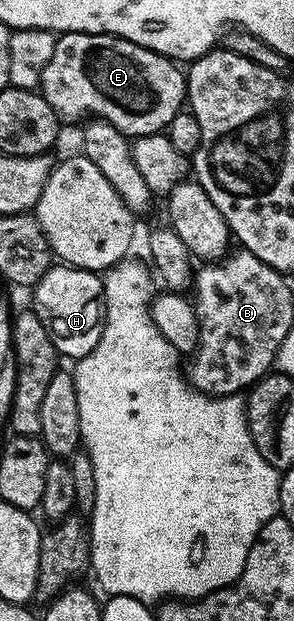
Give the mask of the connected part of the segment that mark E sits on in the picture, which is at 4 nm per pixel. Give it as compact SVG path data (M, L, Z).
M69 33L63 34L61 38L54 44L54 52L48 61L48 65L44 65L44 73L42 74L42 81L40 84L40 93L48 101L48 105L52 105L52 109L63 120L66 119L82 119L81 121L89 120L93 117L95 120L111 123L114 128L121 131L127 137L137 137L140 135L157 135L165 132L171 121L177 117L178 112L183 110L184 104L187 102L186 98L186 77L181 67L175 60L166 59L162 55L157 55L154 51L144 49L135 43L129 43L123 39L115 39L113 35L71 35Z

